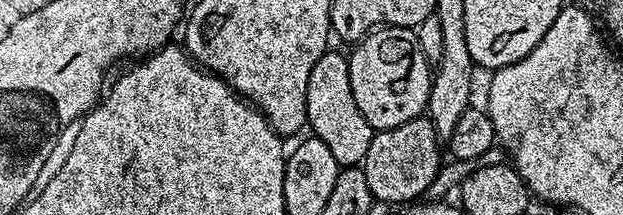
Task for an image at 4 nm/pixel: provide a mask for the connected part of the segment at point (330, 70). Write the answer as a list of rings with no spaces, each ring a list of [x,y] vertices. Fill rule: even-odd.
[[[327,51],[311,67],[311,77],[307,79],[305,119],[312,136],[327,145],[341,167],[357,167],[364,162],[375,131],[367,119],[363,119],[363,111],[359,111],[355,95],[351,95],[349,59],[344,52]]]

